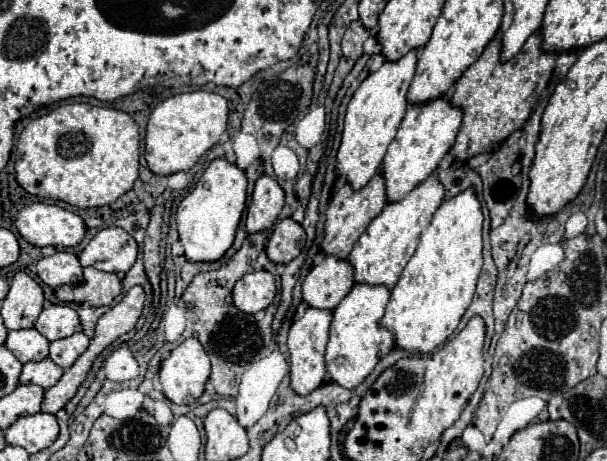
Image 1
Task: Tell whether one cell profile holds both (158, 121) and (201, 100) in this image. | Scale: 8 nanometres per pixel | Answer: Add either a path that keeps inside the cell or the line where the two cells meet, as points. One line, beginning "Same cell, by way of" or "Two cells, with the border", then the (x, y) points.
Same cell, by way of (178, 108)

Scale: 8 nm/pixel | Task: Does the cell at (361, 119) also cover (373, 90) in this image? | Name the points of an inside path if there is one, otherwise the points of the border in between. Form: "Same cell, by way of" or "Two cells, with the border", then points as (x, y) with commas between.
Same cell, by way of (372, 100)

